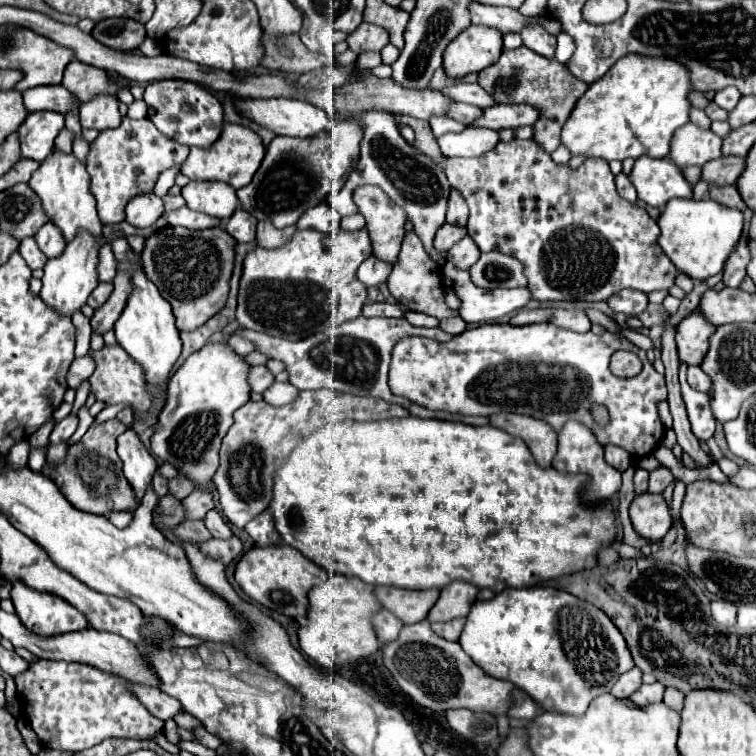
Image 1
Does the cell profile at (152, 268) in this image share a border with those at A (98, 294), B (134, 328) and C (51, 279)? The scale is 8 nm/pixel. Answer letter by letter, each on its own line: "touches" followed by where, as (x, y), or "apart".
A: apart
B: touches (162, 296)
C: apart

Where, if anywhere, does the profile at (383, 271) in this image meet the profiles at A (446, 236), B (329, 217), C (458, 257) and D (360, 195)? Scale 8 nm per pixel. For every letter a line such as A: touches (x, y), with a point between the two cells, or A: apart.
A: apart
B: apart
C: apart
D: touches (381, 259)

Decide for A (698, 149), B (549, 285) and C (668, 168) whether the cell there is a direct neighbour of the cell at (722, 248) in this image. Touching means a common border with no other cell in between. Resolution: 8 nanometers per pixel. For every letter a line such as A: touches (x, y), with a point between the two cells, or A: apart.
A: apart
B: touches (662, 248)
C: touches (674, 198)

